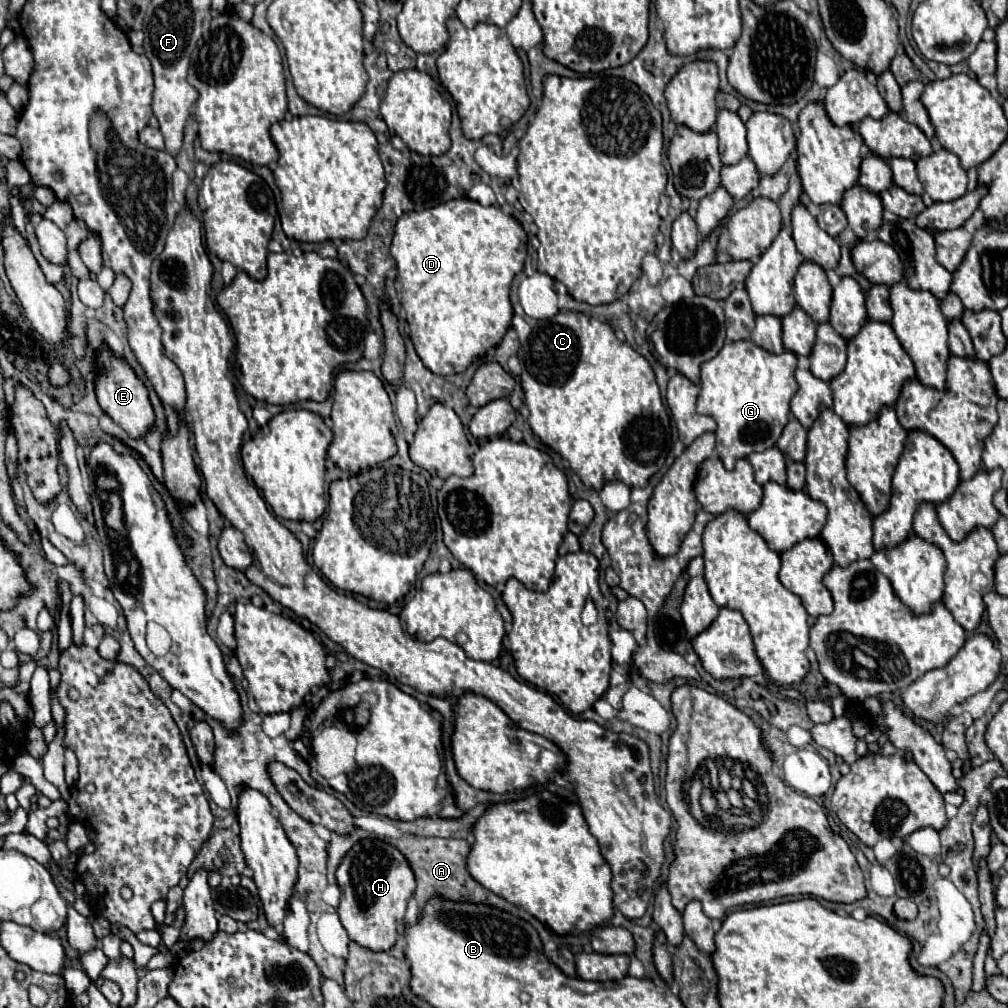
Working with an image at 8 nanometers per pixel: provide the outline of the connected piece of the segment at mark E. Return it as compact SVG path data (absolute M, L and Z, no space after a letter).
M104 347L98 355L98 369L106 367L106 373L98 375L96 379L96 395L102 411L116 423L120 425L130 439L144 439L150 431L154 431L154 411L148 399L148 391L144 383L136 377L132 367L126 361L120 361L112 355L108 347Z

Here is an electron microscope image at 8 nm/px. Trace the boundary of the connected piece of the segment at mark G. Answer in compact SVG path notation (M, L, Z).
M752 341L726 343L712 361L702 365L702 389L696 411L714 417L718 425L716 449L726 469L734 469L738 459L744 459L754 451L776 447L782 429L790 419L790 399L798 391L794 371L794 353L786 351L782 355L772 355L752 345Z

